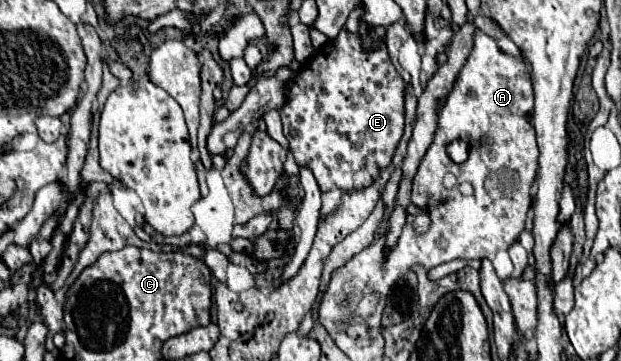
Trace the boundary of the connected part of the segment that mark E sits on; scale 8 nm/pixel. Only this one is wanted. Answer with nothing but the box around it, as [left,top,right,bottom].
[280,30,404,192]

